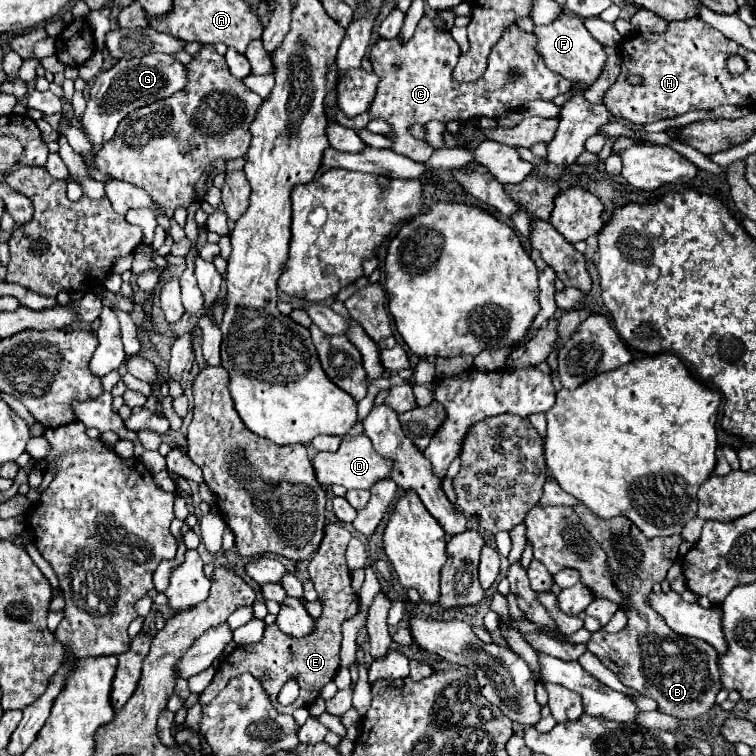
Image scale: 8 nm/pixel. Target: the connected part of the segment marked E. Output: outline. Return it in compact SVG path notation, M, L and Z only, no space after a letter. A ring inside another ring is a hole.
M328 523L324 527L322 545L316 549L316 553L310 559L310 565L308 565L310 579L312 579L312 583L318 591L318 597L322 601L322 607L324 607L324 615L320 619L316 619L314 633L304 637L304 639L292 639L292 637L284 635L276 627L276 623L266 625L264 637L258 643L240 645L226 659L222 659L212 683L200 695L200 703L210 703L224 689L224 685L230 679L234 679L236 675L242 675L242 673L252 673L262 683L262 687L268 691L272 705L280 713L292 715L296 709L308 707L310 703L316 701L316 697L320 695L320 689L328 681L334 679L334 675L340 667L338 651L340 651L340 641L342 641L342 623L346 619L354 617L358 613L358 607L360 607L360 599L354 593L354 589L350 587L350 569L348 569L346 557L344 557L350 539L352 539L352 533L348 529L344 529L340 523ZM290 675L294 675L300 683L300 697L290 707L282 707L276 701L276 697L278 697L282 685L290 679Z

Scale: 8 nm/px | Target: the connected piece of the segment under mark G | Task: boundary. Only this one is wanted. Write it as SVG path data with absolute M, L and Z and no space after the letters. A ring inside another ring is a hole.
M148 55L146 59L120 59L112 69L100 73L90 85L90 101L86 113L82 115L82 127L86 129L86 137L92 145L102 145L116 133L118 123L132 111L154 103L158 99L168 99L172 93L182 91L188 85L188 69L172 55L160 55L154 59ZM118 101L118 103L110 103ZM140 101L140 103L136 103Z

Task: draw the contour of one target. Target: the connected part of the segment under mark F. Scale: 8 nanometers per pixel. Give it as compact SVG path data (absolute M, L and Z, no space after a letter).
M566 13L554 23L546 27L534 27L534 35L538 37L538 53L544 57L544 63L550 67L550 71L566 77L572 83L588 83L588 87L600 77L606 65L606 53L602 43L598 43L590 31L584 27L584 23L578 19L578 15Z

